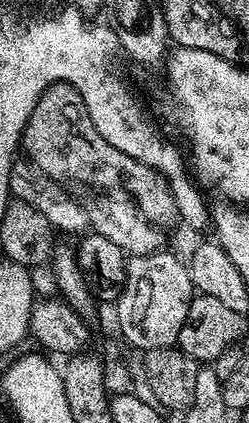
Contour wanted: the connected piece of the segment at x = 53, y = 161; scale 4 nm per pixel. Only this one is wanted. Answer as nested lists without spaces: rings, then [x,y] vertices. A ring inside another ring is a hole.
[[[54,82],[37,100],[33,112],[23,129],[22,151],[30,161],[36,162],[44,172],[64,184],[85,182],[91,186],[115,186],[123,182],[128,195],[138,203],[151,222],[163,226],[175,222],[175,197],[156,170],[125,156],[121,148],[113,148],[93,124],[89,108],[81,92],[68,82]]]

